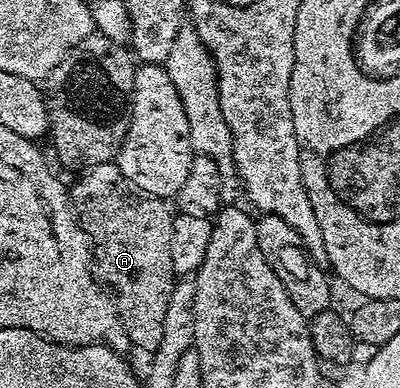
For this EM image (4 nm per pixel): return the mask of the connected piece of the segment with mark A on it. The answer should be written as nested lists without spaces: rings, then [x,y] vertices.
[[[115,160],[83,170],[77,177],[80,178],[70,185],[70,200],[90,242],[94,276],[114,298],[129,342],[150,355],[162,343],[166,307],[178,280],[170,260],[173,210],[168,210],[161,198],[133,187]]]

